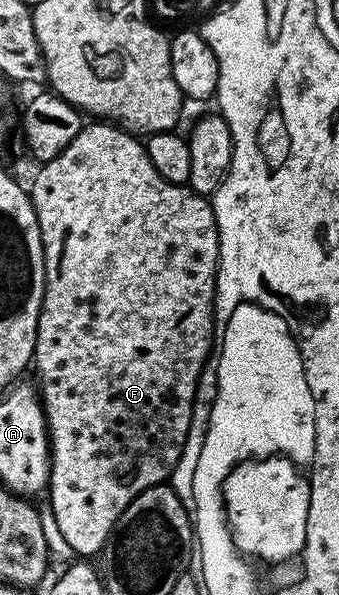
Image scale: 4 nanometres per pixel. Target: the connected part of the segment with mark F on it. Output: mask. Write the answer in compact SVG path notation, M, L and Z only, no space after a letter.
M93 121L90 123L93 123L90 127L89 124L82 126L81 132L75 137L75 141L71 141L71 145L67 145L67 149L63 149L63 153L59 153L59 157L42 163L36 168L38 170L37 176L33 179L33 187L31 186L31 198L35 209L35 217L39 221L39 233L43 245L43 257L45 258L45 292L43 293L41 312L37 322L32 366L37 367L38 380L36 379L36 382L39 384L41 403L45 406L45 423L49 427L49 486L47 496L49 495L49 507L53 510L53 523L57 526L62 541L77 554L74 555L77 557L93 557L102 551L105 548L105 543L109 540L111 529L115 529L115 521L119 521L123 509L127 509L127 505L131 505L131 501L135 501L135 497L139 497L139 493L143 493L143 489L151 489L155 485L166 482L177 471L177 462L183 453L183 445L187 441L187 433L191 425L193 402L197 399L197 386L201 380L201 370L204 369L205 363L210 359L211 352L215 347L215 304L217 302L217 260L219 259L219 237L217 236L217 222L215 221L212 202L206 196L197 195L189 190L188 186L172 183L163 177L159 177L159 173L155 173L155 165L151 165L151 157L147 157L144 142L136 134L130 133L109 121Z

